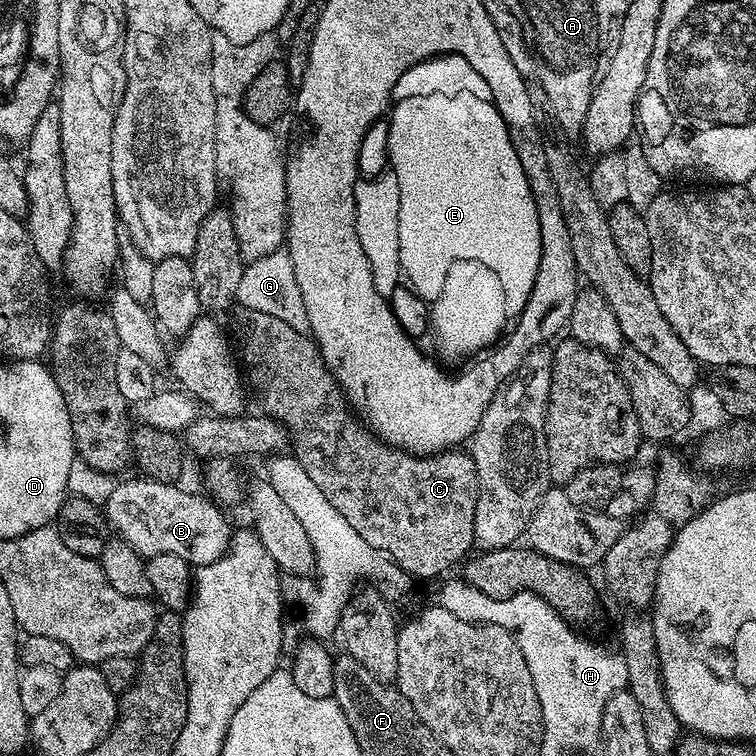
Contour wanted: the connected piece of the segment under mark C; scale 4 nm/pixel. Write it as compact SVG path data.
M236 306L231 309L230 315L232 315L230 332L238 345L238 360L246 373L246 384L251 395L253 392L256 395L257 402L264 407L261 408L263 415L271 416L273 420L278 421L286 429L291 445L294 447L294 455L300 461L302 470L306 470L306 474L310 474L310 482L314 482L314 486L318 486L318 490L322 490L322 494L326 494L326 502L330 502L330 506L334 506L334 510L338 510L338 514L342 514L342 518L346 518L346 522L350 522L350 526L354 526L354 530L358 530L358 534L362 534L362 538L366 538L366 542L370 542L370 546L374 546L374 550L382 550L386 553L402 571L408 573L409 577L421 576L422 579L428 580L431 576L446 571L451 564L458 563L457 565L459 565L473 551L471 548L474 548L476 539L474 534L476 467L471 455L464 450L449 450L447 452L437 452L431 456L417 456L414 452L403 452L401 448L390 447L383 440L379 440L370 431L368 425L363 423L360 417L352 411L351 404L344 397L344 389L332 377L332 371L324 364L320 347L317 346L315 339L308 332L294 330L294 326L286 326L286 322L273 318L271 314L262 314L262 310L250 310L249 308Z

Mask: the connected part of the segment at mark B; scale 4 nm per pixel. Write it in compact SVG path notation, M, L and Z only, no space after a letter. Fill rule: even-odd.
M121 479L106 505L106 519L119 539L145 558L178 554L192 566L209 564L224 556L232 543L234 528L211 499L203 496L203 500L176 484L139 479Z

